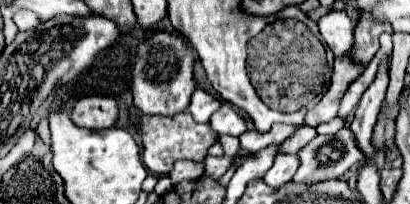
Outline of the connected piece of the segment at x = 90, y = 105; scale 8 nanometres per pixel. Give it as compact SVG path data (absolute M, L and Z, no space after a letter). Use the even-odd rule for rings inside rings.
M85 96L75 104L71 112L71 120L75 126L87 128L87 130L107 130L115 124L117 114L119 114L119 108L113 98Z

